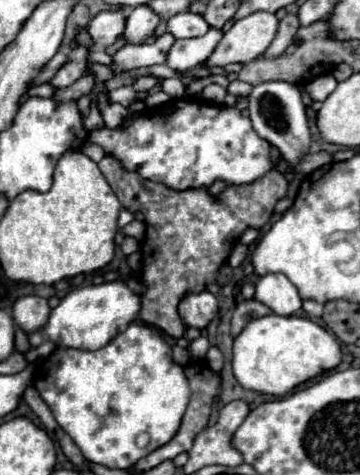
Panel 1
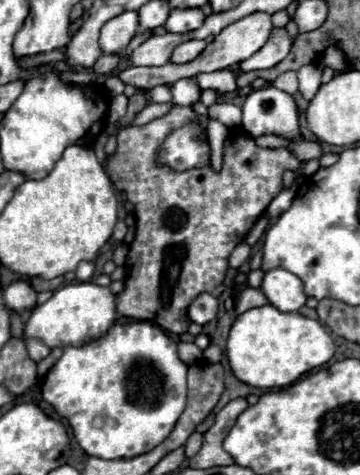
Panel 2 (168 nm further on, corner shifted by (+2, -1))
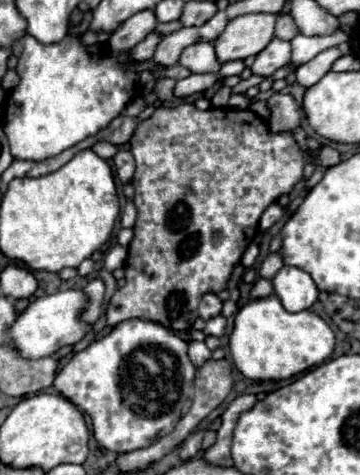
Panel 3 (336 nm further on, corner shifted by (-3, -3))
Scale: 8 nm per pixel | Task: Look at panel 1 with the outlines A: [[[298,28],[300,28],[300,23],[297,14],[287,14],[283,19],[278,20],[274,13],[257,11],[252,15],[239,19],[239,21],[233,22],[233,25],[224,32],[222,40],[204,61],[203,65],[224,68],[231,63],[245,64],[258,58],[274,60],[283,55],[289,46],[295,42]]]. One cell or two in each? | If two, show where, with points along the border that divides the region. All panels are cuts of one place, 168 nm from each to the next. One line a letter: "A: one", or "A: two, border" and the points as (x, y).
A: two, border (279, 20), (273, 39), (263, 51), (261, 57)

